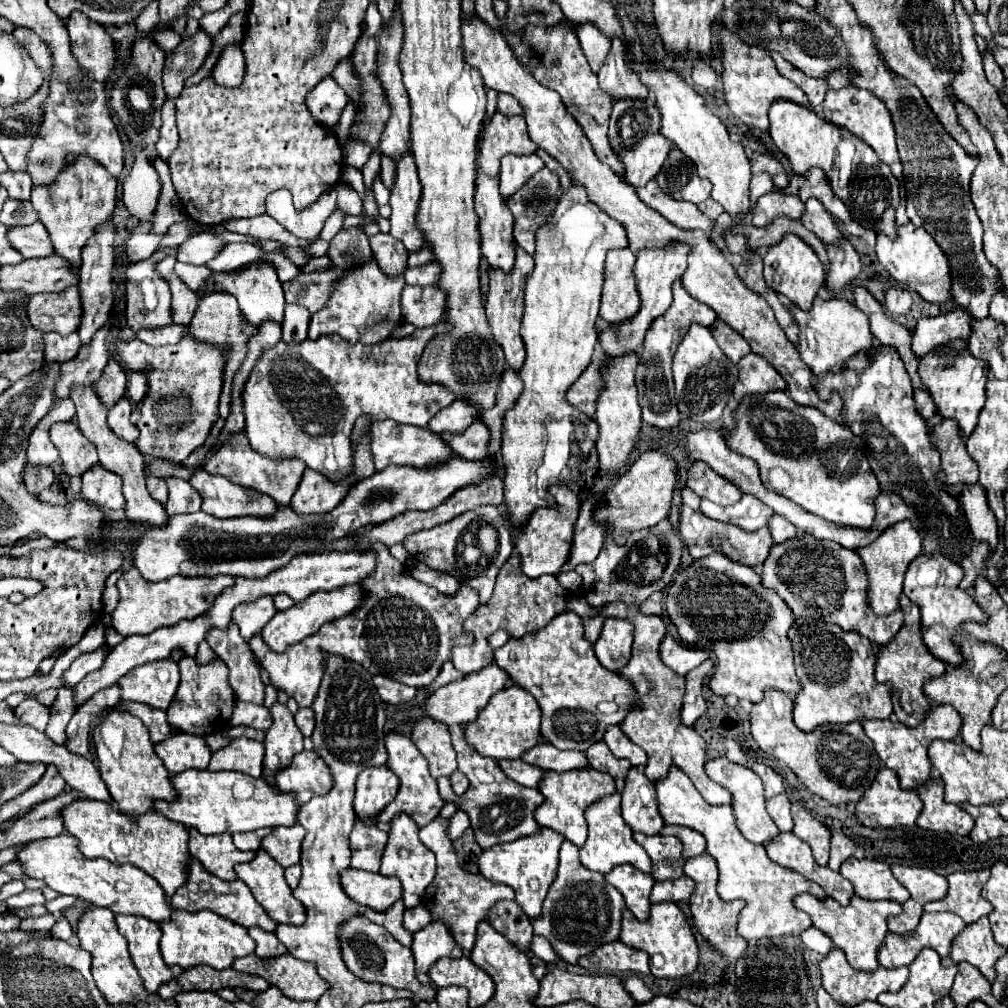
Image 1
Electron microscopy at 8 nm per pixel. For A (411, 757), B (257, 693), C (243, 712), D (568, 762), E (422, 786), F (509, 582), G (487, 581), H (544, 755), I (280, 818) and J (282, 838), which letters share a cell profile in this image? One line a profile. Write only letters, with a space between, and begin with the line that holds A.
A E
B
C
D H
F
G
I
J

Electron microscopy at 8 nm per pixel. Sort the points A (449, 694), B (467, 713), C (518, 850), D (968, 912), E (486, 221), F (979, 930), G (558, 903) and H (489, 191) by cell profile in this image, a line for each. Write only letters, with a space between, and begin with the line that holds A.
A B
C
D
E H
F
G

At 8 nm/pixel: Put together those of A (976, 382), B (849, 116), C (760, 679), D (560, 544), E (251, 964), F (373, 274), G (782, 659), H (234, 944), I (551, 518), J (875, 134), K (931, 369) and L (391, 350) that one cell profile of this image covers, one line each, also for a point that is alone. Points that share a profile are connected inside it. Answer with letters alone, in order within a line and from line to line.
A K
B J
C G
D I
E
F
H
L

